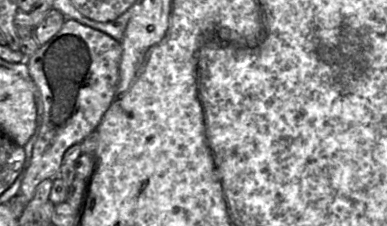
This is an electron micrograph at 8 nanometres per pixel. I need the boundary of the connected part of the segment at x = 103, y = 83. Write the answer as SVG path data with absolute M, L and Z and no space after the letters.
M65 19L60 31L29 58L29 73L42 98L43 118L29 168L17 194L24 205L33 198L41 181L57 175L66 150L98 128L115 97L121 58L120 42L72 19Z

